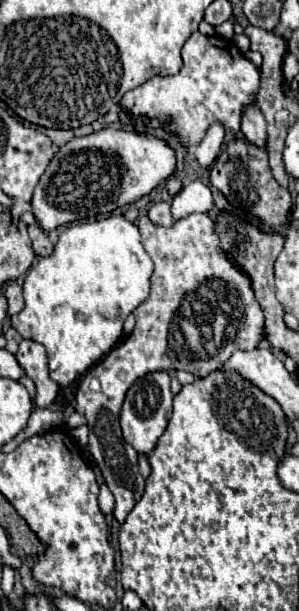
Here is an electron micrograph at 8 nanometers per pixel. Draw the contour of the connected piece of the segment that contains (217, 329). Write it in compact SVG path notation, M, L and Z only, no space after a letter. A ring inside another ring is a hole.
M191 214L169 228L155 226L147 216L139 216L137 220L139 232L143 236L143 246L155 264L155 272L151 276L151 294L145 302L141 302L133 316L137 320L133 332L125 338L125 342L117 344L95 368L91 368L77 390L77 412L85 414L89 426L89 452L93 454L97 466L103 472L103 480L115 496L115 518L125 522L127 514L139 502L145 490L145 478L137 468L137 452L131 444L123 440L119 426L119 410L129 386L147 372L155 370L185 370L195 374L197 378L205 378L209 372L219 370L223 362L235 350L253 350L263 340L263 312L255 294L251 290L251 282L243 276L233 262L227 260L223 250L219 250L219 238L215 238L215 222L209 214ZM91 378L99 378L101 388L97 392L89 390Z

